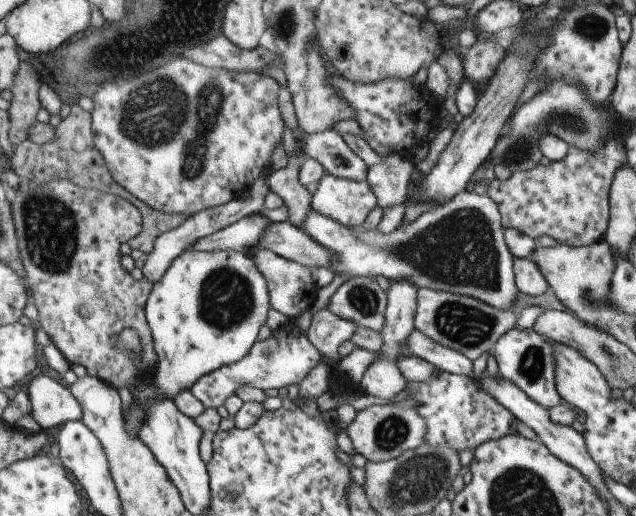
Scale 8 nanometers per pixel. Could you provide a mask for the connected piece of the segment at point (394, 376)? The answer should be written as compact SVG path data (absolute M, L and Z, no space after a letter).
M395 280L387 286L385 290L386 308L383 316L383 326L381 326L381 347L376 351L377 356L373 362L369 362L369 367L363 372L359 387L366 395L375 396L380 400L389 400L397 396L406 386L403 374L399 372L397 362L403 358L402 347L405 347L403 340L409 338L409 332L413 332L413 314L415 313L415 298L417 288L407 282L407 280Z

